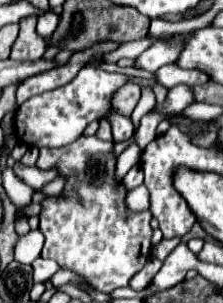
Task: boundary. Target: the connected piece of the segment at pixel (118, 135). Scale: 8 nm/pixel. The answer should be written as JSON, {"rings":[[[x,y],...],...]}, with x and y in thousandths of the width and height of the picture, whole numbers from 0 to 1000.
{"rings":[[[498,360],[480,373],[480,393],[498,399],[498,426],[507,426],[507,465],[561,465],[596,446],[596,413],[587,413],[587,393],[543,380],[534,366]]]}

